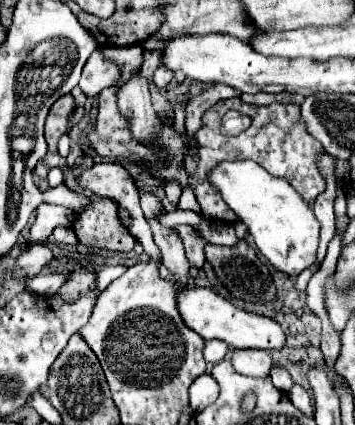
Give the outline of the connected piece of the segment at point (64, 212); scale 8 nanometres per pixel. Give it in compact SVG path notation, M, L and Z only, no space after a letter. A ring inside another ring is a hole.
M41 204L37 208L37 220L31 226L31 242L47 242L49 234L57 226L71 226L75 212L55 204Z

